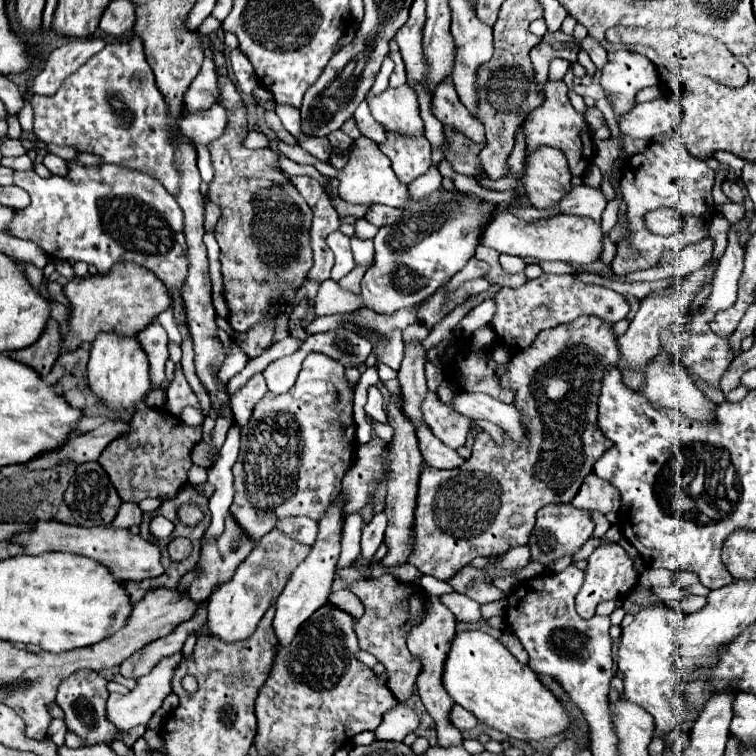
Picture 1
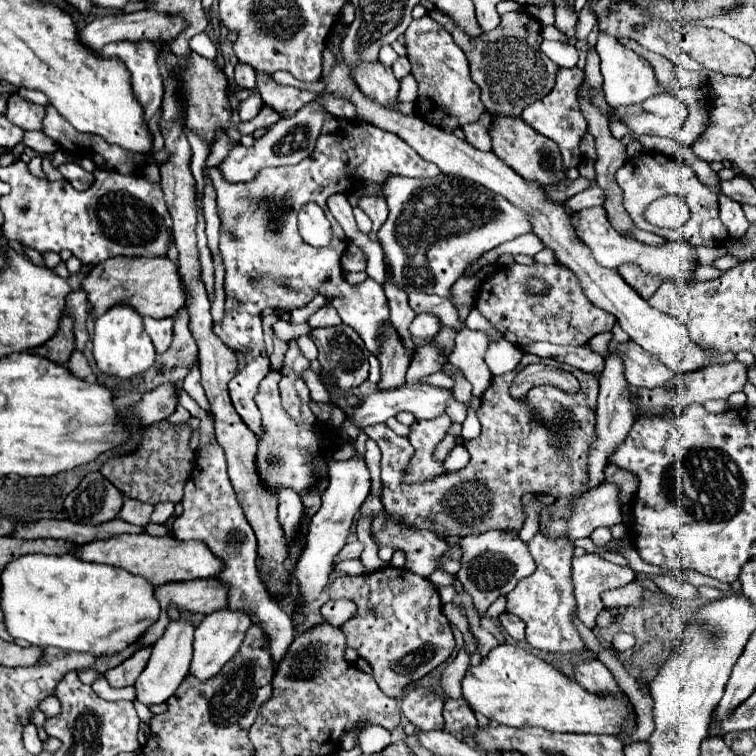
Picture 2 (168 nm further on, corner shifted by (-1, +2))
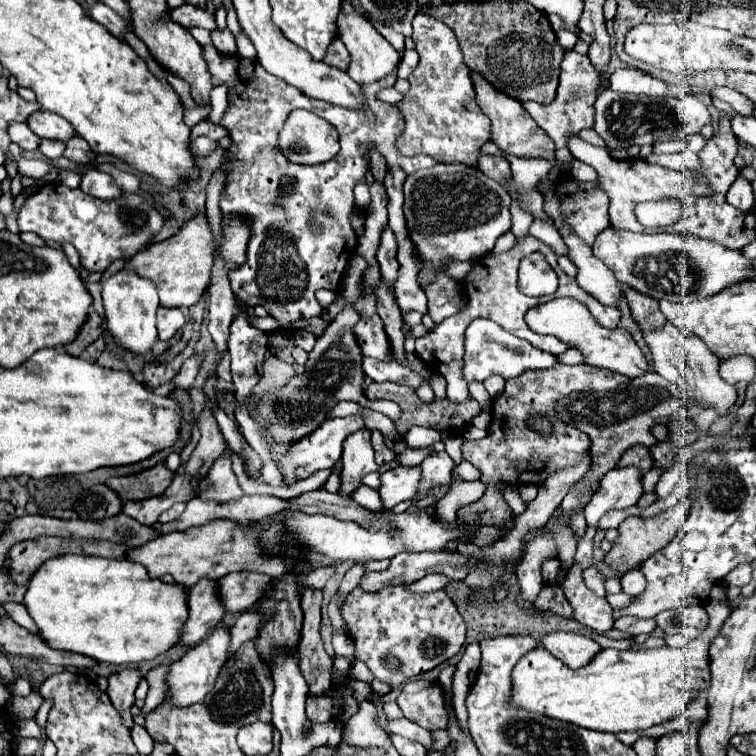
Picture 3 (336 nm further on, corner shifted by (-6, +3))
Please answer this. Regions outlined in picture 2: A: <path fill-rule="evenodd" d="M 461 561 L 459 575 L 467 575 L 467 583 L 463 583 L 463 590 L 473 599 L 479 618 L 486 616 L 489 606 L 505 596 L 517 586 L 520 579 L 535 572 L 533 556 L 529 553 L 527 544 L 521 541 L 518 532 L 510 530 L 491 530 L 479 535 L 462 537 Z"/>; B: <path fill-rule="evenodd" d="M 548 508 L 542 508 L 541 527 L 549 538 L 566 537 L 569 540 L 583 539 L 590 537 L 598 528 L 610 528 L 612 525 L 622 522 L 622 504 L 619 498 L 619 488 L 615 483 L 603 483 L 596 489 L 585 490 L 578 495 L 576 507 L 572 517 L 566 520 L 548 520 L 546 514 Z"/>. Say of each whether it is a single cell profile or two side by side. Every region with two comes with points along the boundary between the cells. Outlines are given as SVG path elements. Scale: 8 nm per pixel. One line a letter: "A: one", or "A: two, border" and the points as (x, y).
A: one
B: one

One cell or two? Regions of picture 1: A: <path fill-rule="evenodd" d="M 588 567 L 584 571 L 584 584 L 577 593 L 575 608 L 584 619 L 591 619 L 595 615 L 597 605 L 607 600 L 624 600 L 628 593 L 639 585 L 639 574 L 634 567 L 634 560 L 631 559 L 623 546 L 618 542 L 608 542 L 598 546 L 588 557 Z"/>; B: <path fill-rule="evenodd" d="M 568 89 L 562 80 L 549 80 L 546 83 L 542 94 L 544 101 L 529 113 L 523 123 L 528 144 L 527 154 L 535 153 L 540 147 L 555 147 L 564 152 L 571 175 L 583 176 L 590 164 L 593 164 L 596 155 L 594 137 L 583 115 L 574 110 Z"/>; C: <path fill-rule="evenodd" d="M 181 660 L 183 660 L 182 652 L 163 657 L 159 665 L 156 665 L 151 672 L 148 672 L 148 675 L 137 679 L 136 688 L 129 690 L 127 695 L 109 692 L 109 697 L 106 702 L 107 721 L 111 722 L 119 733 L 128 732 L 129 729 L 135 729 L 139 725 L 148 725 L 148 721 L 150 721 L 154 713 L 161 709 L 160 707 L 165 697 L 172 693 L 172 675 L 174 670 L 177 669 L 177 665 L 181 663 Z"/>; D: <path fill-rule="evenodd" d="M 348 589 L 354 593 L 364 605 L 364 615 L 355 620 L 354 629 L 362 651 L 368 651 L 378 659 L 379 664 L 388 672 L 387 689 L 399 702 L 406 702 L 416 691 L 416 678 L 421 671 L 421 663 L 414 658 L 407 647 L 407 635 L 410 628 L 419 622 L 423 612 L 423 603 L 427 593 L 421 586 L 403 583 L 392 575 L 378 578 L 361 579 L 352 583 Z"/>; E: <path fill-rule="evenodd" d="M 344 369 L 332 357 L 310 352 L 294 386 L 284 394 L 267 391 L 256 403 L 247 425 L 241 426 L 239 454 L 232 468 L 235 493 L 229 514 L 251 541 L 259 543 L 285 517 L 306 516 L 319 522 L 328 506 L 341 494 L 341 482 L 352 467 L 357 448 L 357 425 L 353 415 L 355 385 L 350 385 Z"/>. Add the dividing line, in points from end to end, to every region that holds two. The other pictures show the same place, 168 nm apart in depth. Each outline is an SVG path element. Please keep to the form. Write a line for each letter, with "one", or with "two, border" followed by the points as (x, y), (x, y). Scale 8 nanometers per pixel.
A: one
B: one
C: one
D: one
E: one

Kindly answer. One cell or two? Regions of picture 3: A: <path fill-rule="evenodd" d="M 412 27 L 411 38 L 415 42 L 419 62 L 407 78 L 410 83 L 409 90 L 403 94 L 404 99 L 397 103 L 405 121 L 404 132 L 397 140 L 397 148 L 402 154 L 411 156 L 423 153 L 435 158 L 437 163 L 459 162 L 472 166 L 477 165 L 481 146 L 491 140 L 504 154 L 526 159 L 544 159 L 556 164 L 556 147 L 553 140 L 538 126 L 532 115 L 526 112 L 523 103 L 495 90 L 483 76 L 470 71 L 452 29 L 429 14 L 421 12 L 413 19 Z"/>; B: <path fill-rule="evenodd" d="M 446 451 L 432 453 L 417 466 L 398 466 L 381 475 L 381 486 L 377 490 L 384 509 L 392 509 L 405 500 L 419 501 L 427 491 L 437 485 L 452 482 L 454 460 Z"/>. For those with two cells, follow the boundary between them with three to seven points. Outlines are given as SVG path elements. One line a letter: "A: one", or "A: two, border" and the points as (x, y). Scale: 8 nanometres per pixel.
A: two, border (472, 72), (471, 79), (473, 81), (475, 100), (481, 111), (490, 121), (491, 139)
B: two, border (421, 465), (420, 484), (413, 496), (414, 499)

